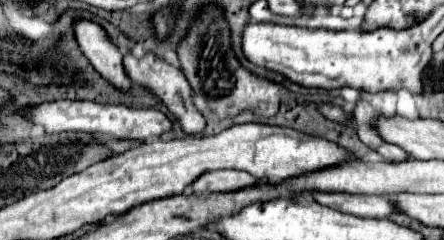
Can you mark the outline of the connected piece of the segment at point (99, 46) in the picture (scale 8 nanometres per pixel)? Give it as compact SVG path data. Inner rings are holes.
M76 19L74 35L80 43L82 53L104 79L114 83L118 89L130 87L130 79L126 77L126 71L122 67L122 53L112 43L104 27L100 27L96 21Z

